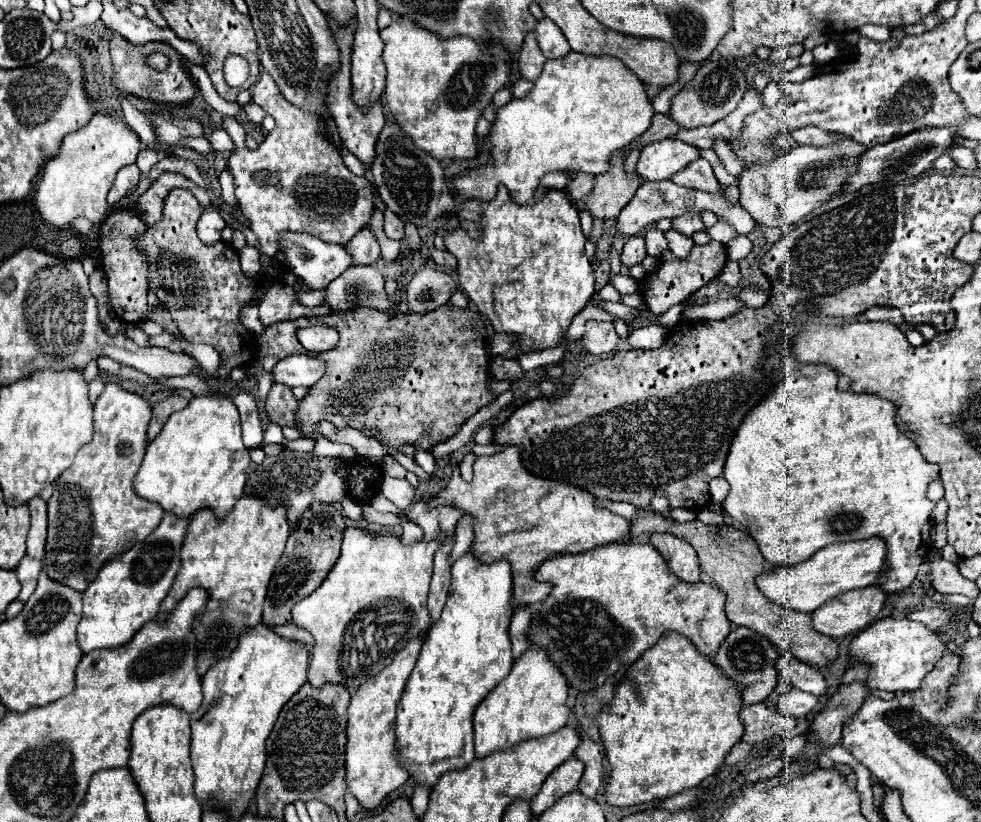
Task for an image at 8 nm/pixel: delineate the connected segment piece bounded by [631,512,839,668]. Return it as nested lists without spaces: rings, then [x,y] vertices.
[[[643,512],[637,518],[633,518],[633,536],[639,536],[643,532],[671,532],[679,538],[687,538],[687,542],[697,550],[699,564],[701,568],[711,576],[711,580],[727,594],[727,616],[733,624],[737,626],[747,626],[775,644],[779,648],[791,652],[795,658],[801,662],[815,666],[815,668],[825,668],[829,666],[837,654],[839,654],[839,644],[825,636],[815,632],[811,626],[811,612],[791,612],[787,608],[781,608],[779,604],[773,604],[759,588],[755,588],[755,578],[763,572],[771,572],[773,568],[767,564],[767,560],[761,556],[757,542],[749,536],[749,532],[739,530],[735,526],[707,526],[699,520],[685,522],[685,524],[671,524],[669,520],[653,514],[653,512]]]

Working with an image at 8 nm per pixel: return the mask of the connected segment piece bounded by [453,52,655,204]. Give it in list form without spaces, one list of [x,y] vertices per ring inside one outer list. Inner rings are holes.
[[[569,52],[563,58],[547,60],[541,76],[535,80],[533,90],[521,98],[511,100],[507,106],[497,110],[495,124],[489,130],[493,164],[479,166],[469,170],[463,176],[453,178],[453,188],[459,190],[467,198],[491,200],[495,188],[505,184],[511,192],[511,198],[517,204],[527,204],[533,198],[535,188],[539,186],[539,178],[547,172],[555,170],[581,170],[589,174],[605,174],[609,170],[609,158],[615,150],[629,146],[631,140],[639,138],[651,124],[655,110],[647,98],[643,82],[629,72],[617,58],[611,56],[587,56]]]

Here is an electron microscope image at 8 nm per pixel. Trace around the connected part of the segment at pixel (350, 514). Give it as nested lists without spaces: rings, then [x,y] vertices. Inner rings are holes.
[[[347,495],[342,499],[341,505],[343,508],[343,516],[350,518],[357,523],[362,515],[360,504],[351,498],[350,495]]]

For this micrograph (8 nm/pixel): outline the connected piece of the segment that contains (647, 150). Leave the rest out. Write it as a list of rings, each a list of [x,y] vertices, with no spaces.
[[[677,138],[647,144],[637,162],[637,174],[645,180],[665,180],[701,158],[701,150]]]

